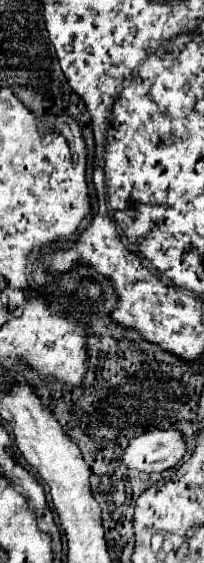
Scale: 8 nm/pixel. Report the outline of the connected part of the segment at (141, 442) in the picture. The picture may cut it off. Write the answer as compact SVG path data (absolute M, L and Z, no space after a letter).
M153 430L133 438L123 454L129 470L165 472L185 456L185 438L177 430Z

